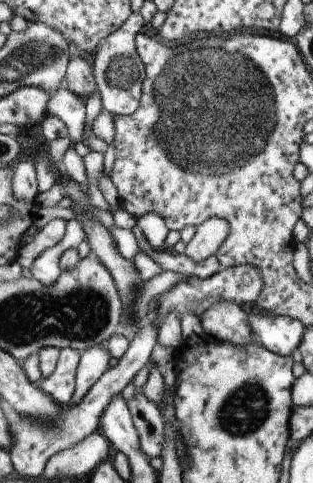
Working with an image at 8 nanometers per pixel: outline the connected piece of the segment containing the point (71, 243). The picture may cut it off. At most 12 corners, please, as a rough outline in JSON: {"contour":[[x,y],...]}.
{"contour":[[66,221],[64,239],[28,267],[36,281],[54,287],[64,269],[60,255],[86,241],[86,225]]}

